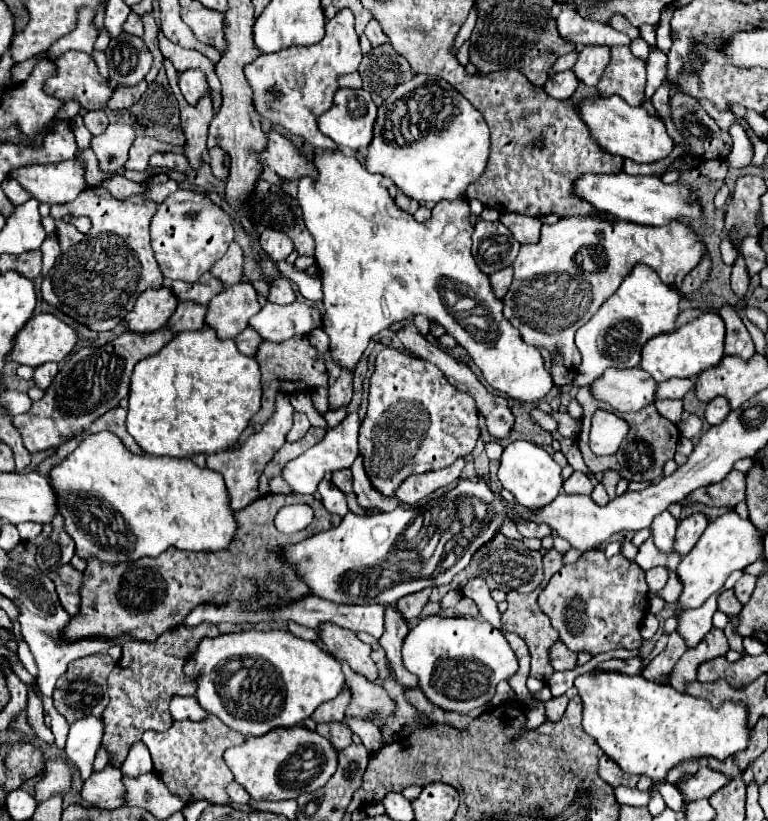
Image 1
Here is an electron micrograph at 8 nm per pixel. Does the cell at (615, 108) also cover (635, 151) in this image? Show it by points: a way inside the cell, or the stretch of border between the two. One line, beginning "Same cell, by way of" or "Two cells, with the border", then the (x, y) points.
Same cell, by way of (633, 120), (629, 141)

